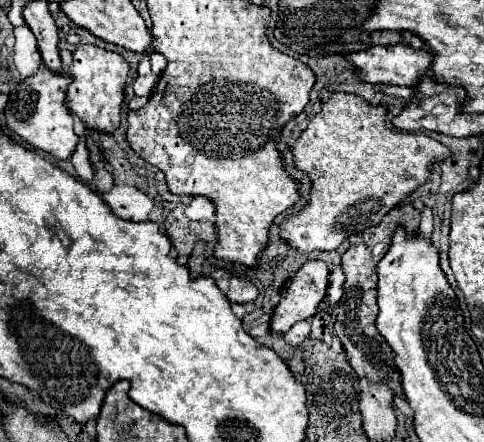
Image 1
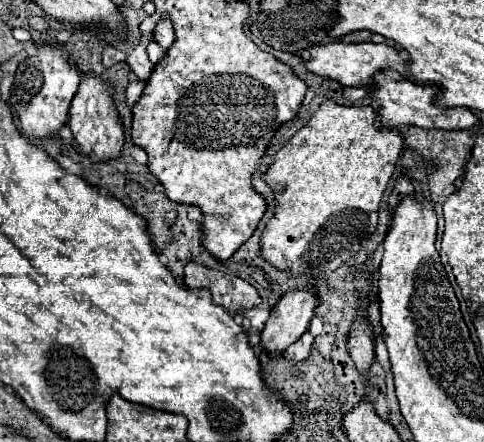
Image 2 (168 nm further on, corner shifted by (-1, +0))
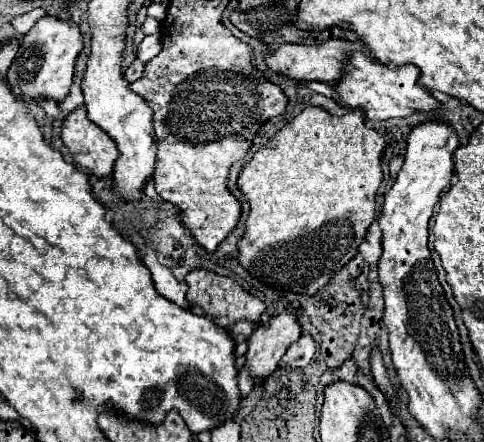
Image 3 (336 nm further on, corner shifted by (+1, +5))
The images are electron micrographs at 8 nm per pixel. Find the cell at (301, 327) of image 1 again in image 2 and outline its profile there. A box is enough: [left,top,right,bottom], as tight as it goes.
[283,332,313,362]

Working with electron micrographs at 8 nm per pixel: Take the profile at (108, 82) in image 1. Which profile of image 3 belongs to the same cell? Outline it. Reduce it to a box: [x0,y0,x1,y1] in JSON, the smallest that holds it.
[61,107,119,177]

